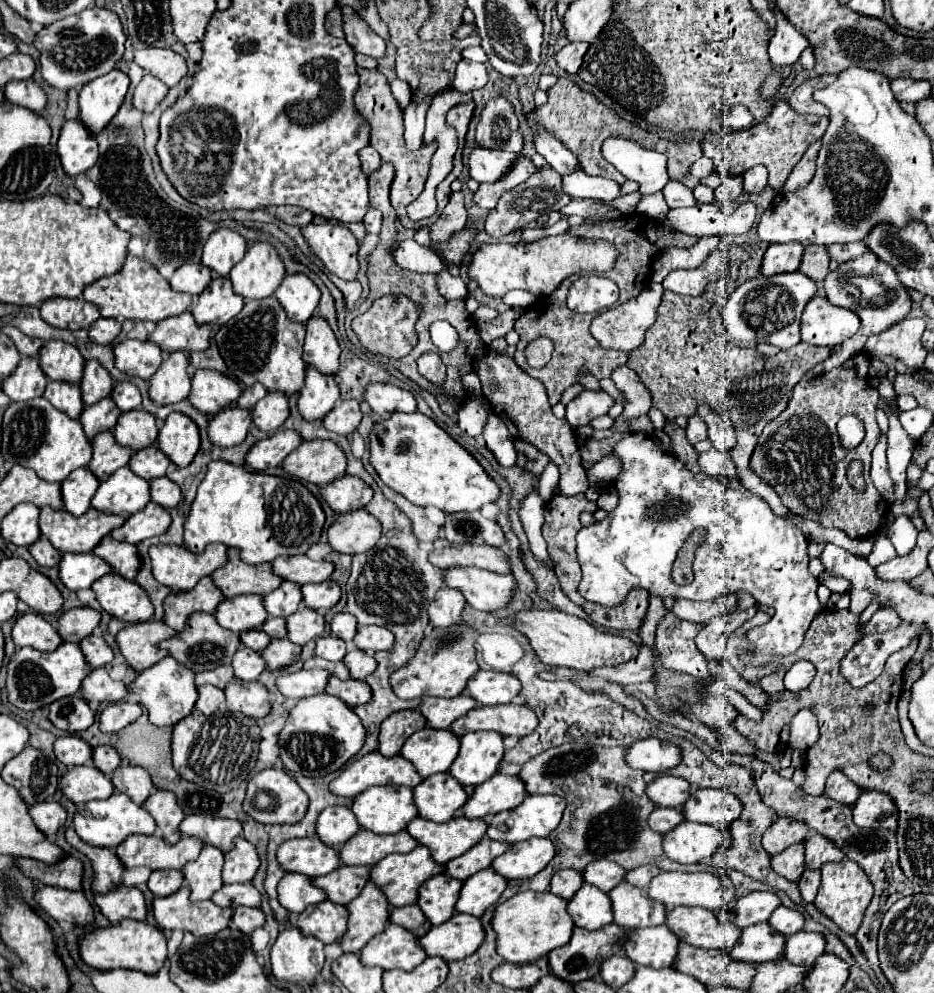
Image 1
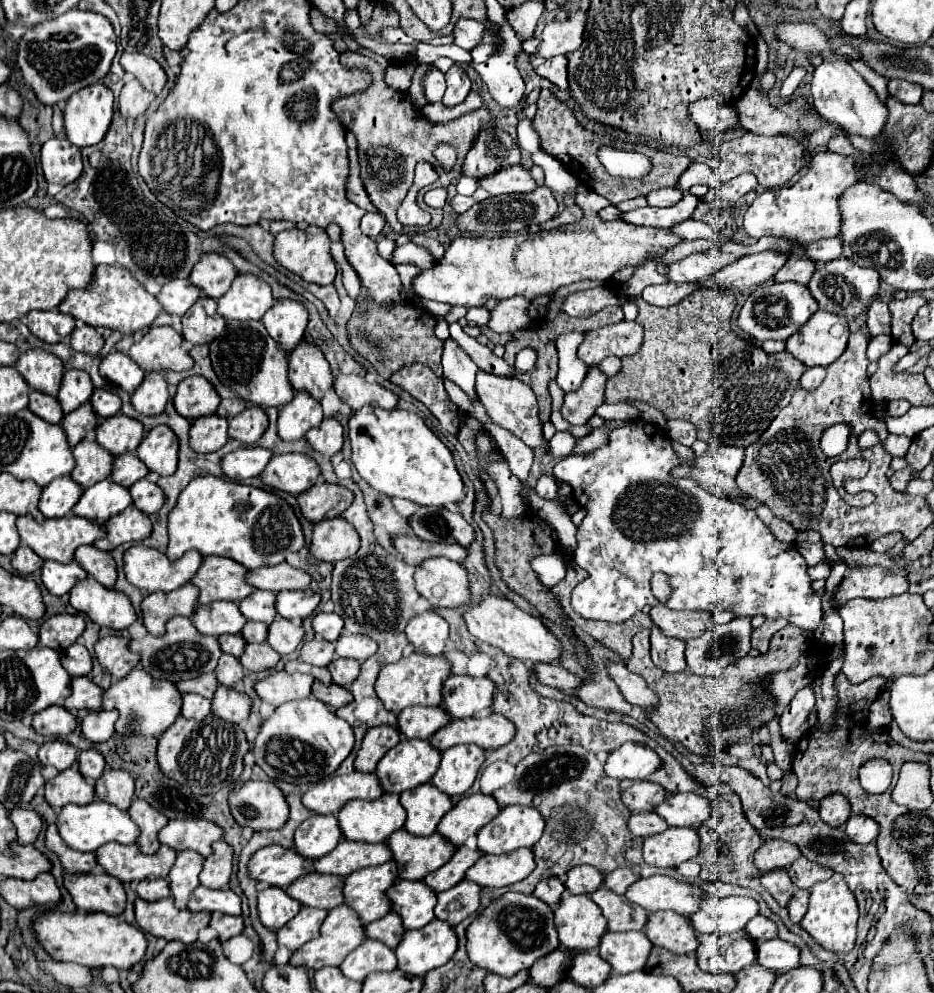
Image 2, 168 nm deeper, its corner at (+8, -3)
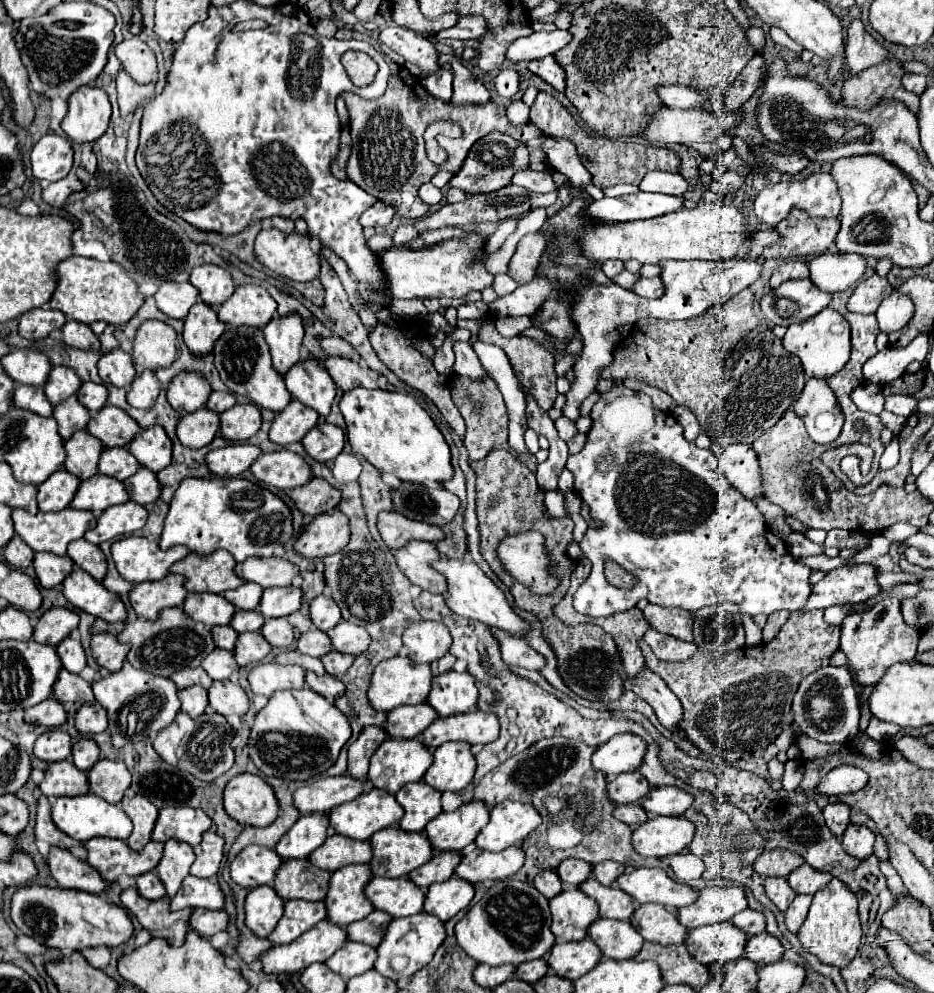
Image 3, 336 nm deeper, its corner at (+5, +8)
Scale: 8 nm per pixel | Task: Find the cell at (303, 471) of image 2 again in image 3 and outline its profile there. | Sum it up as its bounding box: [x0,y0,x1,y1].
[251,450,311,492]

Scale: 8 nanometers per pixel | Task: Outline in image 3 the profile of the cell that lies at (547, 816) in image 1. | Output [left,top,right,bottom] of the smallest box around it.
[475,800,541,852]

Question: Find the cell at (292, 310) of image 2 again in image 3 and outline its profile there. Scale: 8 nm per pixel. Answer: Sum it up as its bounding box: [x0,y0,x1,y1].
[263,314,303,376]

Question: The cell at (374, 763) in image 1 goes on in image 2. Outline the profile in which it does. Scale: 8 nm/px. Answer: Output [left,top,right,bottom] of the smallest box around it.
[302,771,382,813]

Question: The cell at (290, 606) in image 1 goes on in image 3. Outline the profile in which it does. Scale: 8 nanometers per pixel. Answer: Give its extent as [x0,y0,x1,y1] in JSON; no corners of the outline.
[225,582,263,610]

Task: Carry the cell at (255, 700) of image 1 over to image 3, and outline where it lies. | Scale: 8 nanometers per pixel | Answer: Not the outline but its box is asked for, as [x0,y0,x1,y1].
[209,682,249,716]

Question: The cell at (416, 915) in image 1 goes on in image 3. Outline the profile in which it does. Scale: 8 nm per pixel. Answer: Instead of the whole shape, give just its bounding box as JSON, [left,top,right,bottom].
[345,910,391,946]

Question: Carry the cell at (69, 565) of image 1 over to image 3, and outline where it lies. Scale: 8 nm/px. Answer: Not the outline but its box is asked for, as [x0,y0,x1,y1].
[33,552,73,588]

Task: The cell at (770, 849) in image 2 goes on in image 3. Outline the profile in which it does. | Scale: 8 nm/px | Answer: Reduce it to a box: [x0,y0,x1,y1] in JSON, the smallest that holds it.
[753,850,803,878]

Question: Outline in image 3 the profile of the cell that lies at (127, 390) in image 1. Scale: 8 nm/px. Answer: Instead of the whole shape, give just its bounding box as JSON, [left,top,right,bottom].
[77,382,107,414]

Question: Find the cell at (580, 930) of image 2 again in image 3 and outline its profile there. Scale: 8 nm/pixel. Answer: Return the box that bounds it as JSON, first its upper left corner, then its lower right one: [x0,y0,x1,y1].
[549,890,599,940]

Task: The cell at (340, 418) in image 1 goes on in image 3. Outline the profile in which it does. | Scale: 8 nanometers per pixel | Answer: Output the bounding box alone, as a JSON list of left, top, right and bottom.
[301,422,343,462]

